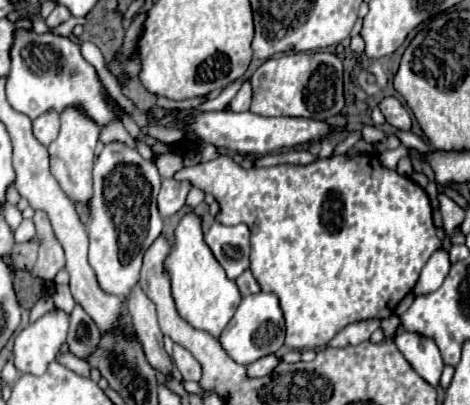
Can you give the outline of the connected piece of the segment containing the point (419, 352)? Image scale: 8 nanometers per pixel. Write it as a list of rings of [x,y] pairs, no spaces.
[[[402,332],[396,338],[398,350],[404,354],[404,358],[410,362],[410,366],[432,386],[440,382],[440,374],[444,368],[444,360],[440,356],[440,350],[432,338],[420,336],[420,334],[408,334]]]

